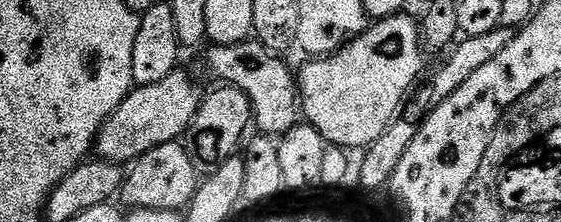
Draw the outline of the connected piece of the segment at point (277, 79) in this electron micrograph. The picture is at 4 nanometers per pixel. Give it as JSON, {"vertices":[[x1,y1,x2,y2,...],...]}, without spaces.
{"vertices":[[250,39,240,41,234,45,213,45,209,53,209,69,218,77,218,82,226,86,243,91,253,108,253,121,262,134,265,135,284,135,288,129,298,124,302,116,301,99,297,87,297,79,294,70,289,70,289,65,284,60,284,56,278,55,268,49,263,48,260,41]]}

